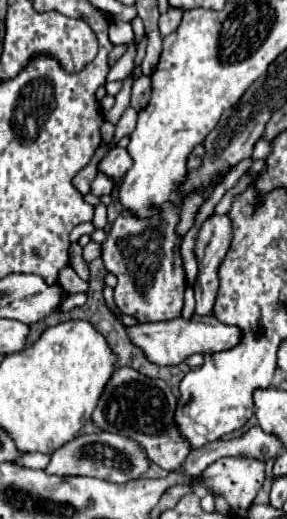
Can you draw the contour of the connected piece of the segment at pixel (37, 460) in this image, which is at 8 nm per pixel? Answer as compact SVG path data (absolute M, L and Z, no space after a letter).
M26 453L24 457L18 457L16 463L30 467L30 469L46 469L48 463L50 463L50 455L46 455L46 453Z

